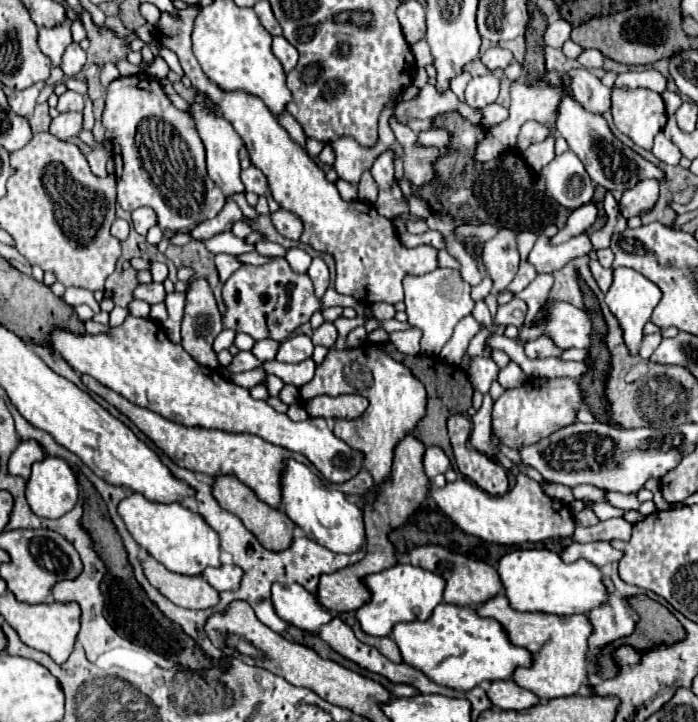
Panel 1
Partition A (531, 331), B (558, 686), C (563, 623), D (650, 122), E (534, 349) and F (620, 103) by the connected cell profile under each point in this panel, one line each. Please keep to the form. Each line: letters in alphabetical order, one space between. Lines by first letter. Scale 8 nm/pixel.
A
B C
D F
E

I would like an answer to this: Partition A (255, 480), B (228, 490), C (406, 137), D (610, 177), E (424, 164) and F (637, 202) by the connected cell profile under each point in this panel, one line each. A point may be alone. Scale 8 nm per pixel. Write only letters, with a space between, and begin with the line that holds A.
A
B
C E
D
F

